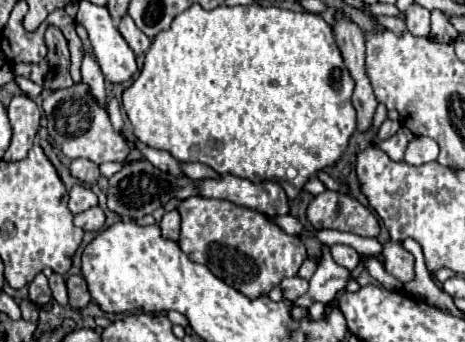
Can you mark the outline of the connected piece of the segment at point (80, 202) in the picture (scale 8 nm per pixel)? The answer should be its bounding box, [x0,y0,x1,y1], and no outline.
[68,184,98,214]

